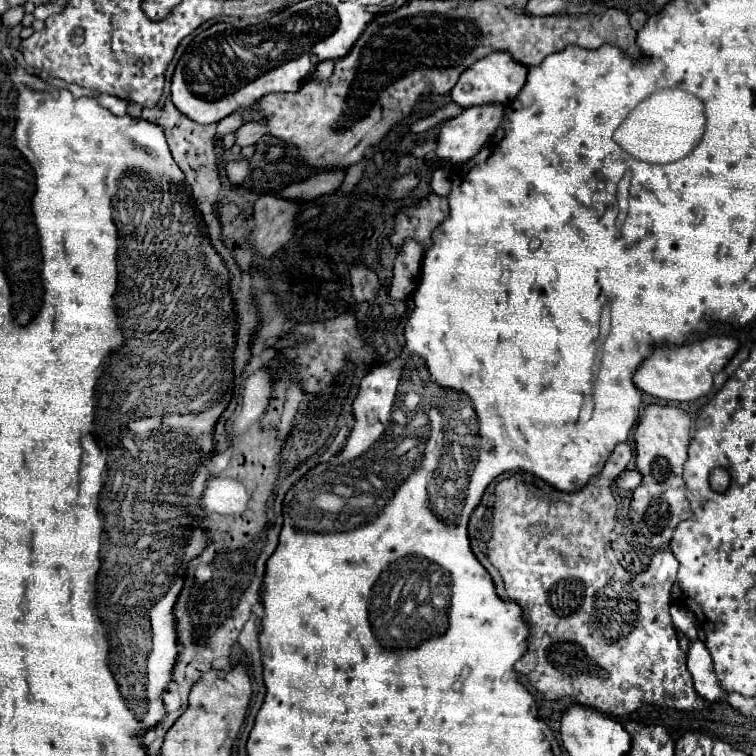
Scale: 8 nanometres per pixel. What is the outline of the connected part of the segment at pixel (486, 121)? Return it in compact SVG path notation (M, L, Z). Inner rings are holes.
M483 104L483 106L469 106L463 108L463 112L451 120L447 120L441 126L439 132L439 146L437 146L437 156L441 160L449 160L451 164L461 164L467 162L469 158L473 158L483 146L485 142L497 132L497 128L501 126L505 116L505 106L503 104Z

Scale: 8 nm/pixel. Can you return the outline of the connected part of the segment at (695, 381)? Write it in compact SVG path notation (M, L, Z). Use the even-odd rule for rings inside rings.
M707 336L699 342L687 342L681 348L657 350L637 368L635 384L645 394L651 394L661 400L673 402L689 402L701 396L707 396L713 390L713 376L723 372L727 362L737 354L739 340L733 336Z

